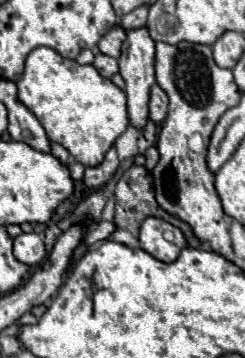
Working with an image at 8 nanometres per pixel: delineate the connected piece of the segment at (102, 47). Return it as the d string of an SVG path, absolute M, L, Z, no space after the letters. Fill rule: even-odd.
M114 25L98 43L98 51L104 53L104 55L110 55L114 59L120 57L120 47L122 47L122 41L126 39L126 31L122 29L122 25Z

